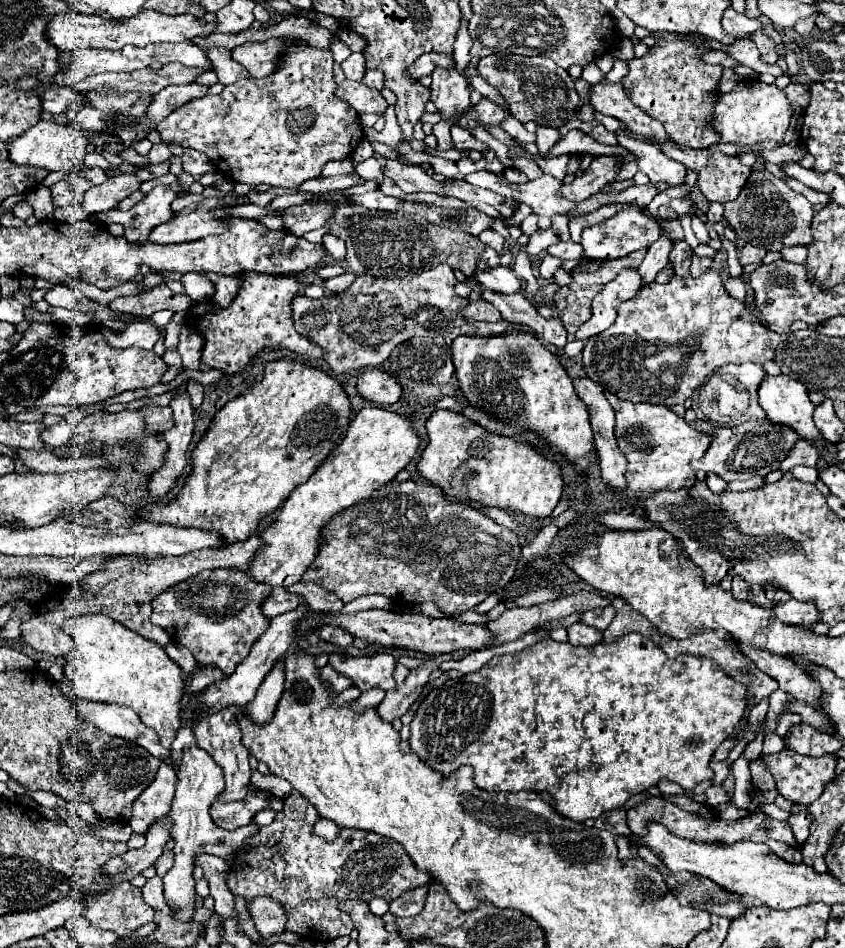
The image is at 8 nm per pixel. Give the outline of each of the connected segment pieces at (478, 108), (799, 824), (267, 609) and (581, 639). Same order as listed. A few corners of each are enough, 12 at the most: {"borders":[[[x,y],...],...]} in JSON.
{"borders":[[[482,99],[456,121],[462,129],[500,127],[510,115],[504,105]],[[802,809],[792,813],[788,825],[794,839],[804,843],[808,839],[808,825],[812,817]],[[276,587],[262,603],[262,613],[272,619],[292,611],[302,597],[286,587]],[[578,621],[568,627],[572,645],[598,645],[602,633]]]}

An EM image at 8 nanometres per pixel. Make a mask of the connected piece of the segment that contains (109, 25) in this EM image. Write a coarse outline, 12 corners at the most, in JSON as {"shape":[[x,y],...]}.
{"shape":[[58,13],[46,39],[60,51],[146,47],[214,33],[194,15],[128,19]]}

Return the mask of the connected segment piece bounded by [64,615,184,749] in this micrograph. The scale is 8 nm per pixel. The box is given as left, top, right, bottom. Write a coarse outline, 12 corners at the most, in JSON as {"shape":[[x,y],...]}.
{"shape":[[106,615],[66,621],[76,697],[120,703],[170,749],[182,669]]}

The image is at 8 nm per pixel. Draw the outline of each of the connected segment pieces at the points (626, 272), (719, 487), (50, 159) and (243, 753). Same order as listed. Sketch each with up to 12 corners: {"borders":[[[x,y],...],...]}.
{"borders":[[[622,269],[592,299],[592,315],[576,339],[606,331],[618,303],[642,287],[638,269]],[[714,473],[707,474],[705,482],[709,489],[721,493],[727,483]],[[40,119],[8,143],[18,165],[78,171],[88,139]],[[240,707],[196,715],[198,747],[224,771],[218,801],[242,801],[250,751],[242,745]]]}

